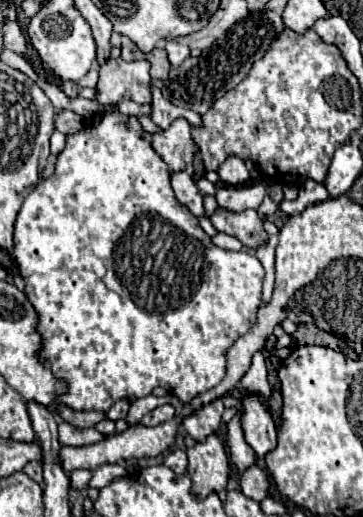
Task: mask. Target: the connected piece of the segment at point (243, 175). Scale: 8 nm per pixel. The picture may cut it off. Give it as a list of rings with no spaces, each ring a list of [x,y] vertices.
[[[230,154],[222,162],[218,174],[220,174],[220,182],[230,184],[230,186],[240,186],[240,184],[244,184],[244,182],[250,180],[250,172],[244,166],[244,160],[238,158],[238,156],[234,156],[234,154]]]

